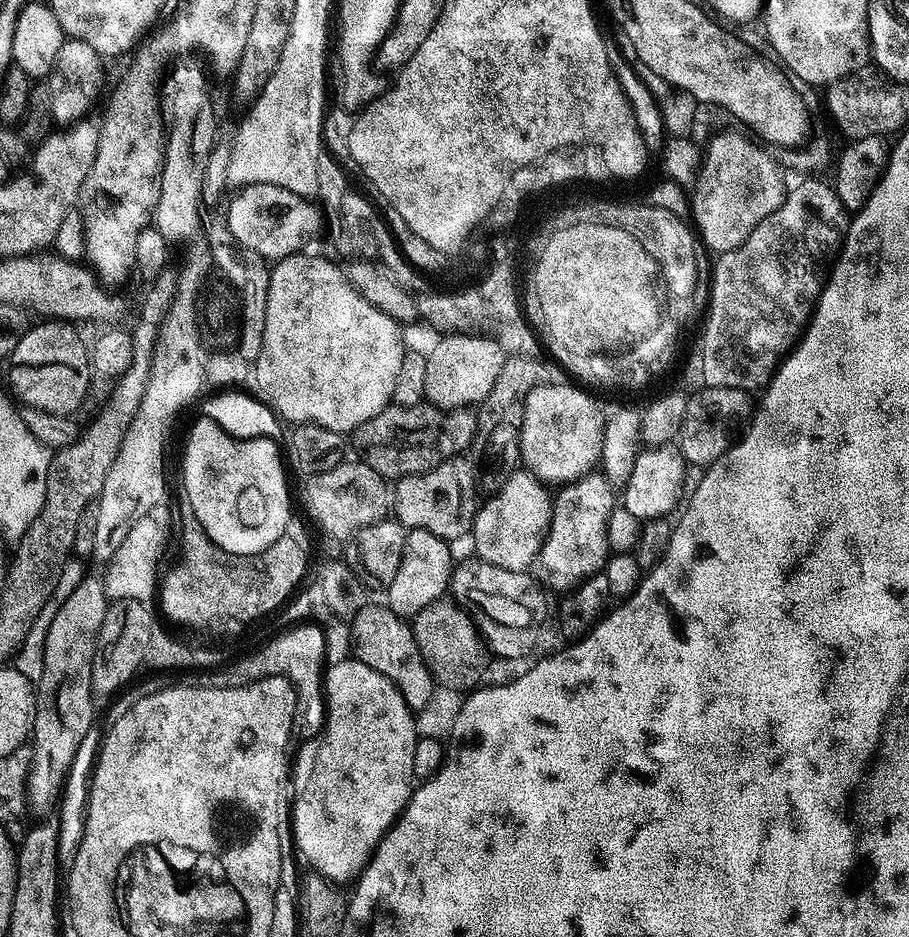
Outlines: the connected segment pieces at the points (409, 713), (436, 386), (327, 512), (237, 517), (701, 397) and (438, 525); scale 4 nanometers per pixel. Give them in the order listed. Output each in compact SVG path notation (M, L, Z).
M349 658L349 660L338 661L333 668L331 665L324 674L322 695L326 701L326 723L322 729L324 745L321 746L320 753L316 756L316 769L313 770L312 777L309 778L308 785L305 786L304 793L301 794L300 801L296 804L296 813L293 816L291 813L290 824L292 820L292 836L296 839L301 854L313 863L312 866L321 875L325 875L334 882L345 882L344 880L352 882L364 871L364 867L375 854L380 839L392 829L397 818L404 813L408 799L412 796L414 781L417 779L414 774L414 746L418 739L418 731L416 732L416 720L412 717L415 716L413 709L408 707L408 703L402 698L402 694L394 686L394 682L390 682L390 678L378 674L378 670L366 666L361 660Z
M444 334L440 341L433 346L432 352L427 353L428 365L426 366L426 400L435 404L437 408L445 410L450 408L472 408L489 399L494 390L494 382L498 382L498 374L502 374L502 366L506 353L498 342L489 336L465 336L463 334Z
M345 462L334 466L334 470L326 470L317 476L307 477L304 488L304 508L308 511L307 519L317 524L328 536L337 536L344 540L355 537L366 526L377 524L379 520L385 519L390 512L390 484L385 477L380 476L371 466L363 462L351 464Z
M200 418L196 425L188 432L188 441L184 444L184 493L183 495L190 502L190 506L194 510L194 514L198 518L198 522L202 526L202 530L210 537L216 545L222 550L226 550L235 556L253 556L262 550L269 548L274 542L278 542L278 538L288 528L289 520L293 519L294 512L288 505L288 480L284 477L284 468L286 472L286 464L282 459L282 448L275 439L266 437L254 437L250 440L236 439L216 424L214 421Z
M701 387L701 392L692 392L686 406L686 418L680 427L678 447L684 456L685 465L697 464L700 470L722 458L730 445L743 433L754 415L754 400L751 395L737 388Z
M467 455L455 456L442 462L434 470L401 476L394 484L394 516L405 528L430 530L438 538L455 542L469 535L476 520L476 509L481 503L480 480L476 468L468 461Z

